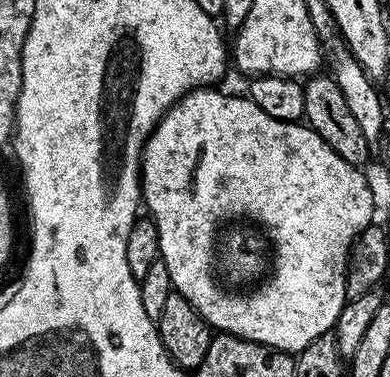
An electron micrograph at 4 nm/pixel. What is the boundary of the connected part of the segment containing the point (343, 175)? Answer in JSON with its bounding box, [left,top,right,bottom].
[141,87,373,355]

